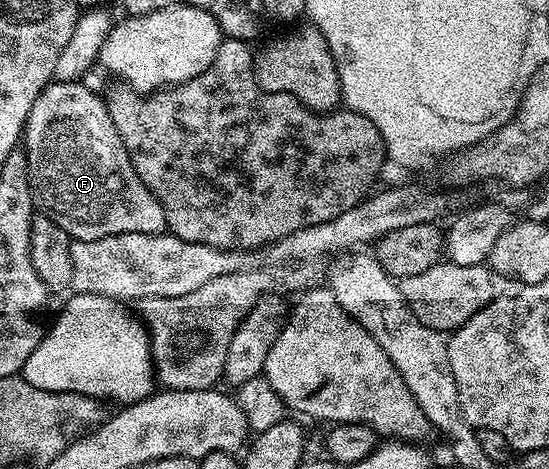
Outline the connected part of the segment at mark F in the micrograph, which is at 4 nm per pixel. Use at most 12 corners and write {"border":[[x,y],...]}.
{"border":[[79,80],[43,88],[21,140],[31,200],[72,240],[166,229]]}

